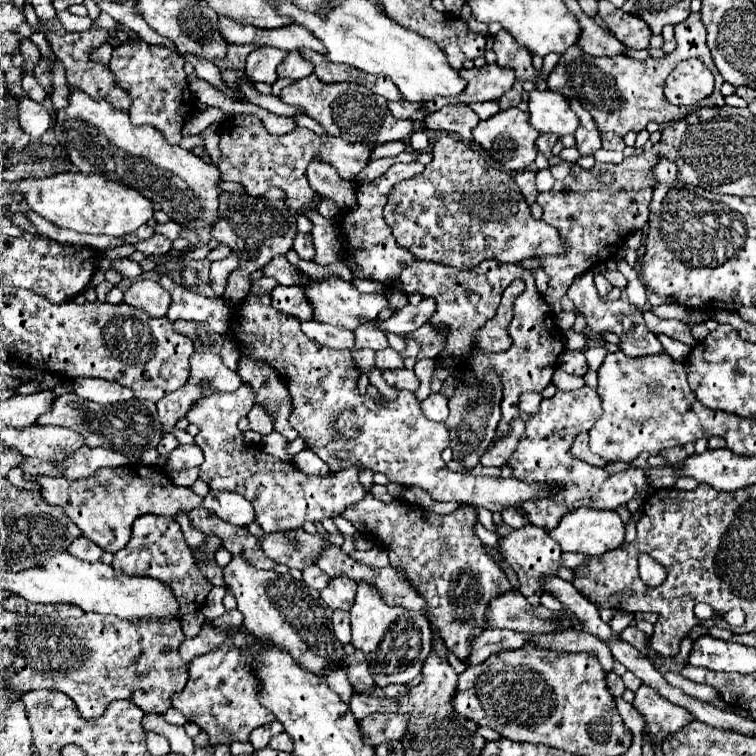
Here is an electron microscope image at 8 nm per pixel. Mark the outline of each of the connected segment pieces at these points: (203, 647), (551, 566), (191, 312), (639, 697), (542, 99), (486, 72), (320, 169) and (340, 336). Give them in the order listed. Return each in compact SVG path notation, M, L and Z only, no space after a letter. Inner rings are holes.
M232 610L232 612L226 612L218 618L206 620L198 636L186 638L180 644L182 660L188 664L194 656L200 656L200 654L214 650L218 644L222 644L226 640L226 632L238 628L240 624L242 624L242 614L238 610Z
M524 526L514 530L512 534L504 536L500 540L500 554L510 562L510 566L516 570L520 580L520 592L530 600L530 604L540 606L540 590L542 590L542 576L556 576L562 566L562 550L558 544L548 536L544 528L538 526Z
M168 274L160 276L160 284L170 292L172 304L168 308L168 318L170 320L200 320L206 322L210 320L210 326L214 332L224 334L230 326L230 308L224 306L224 300L218 298L206 298L200 294L194 294L186 290L184 286L176 284Z
M642 684L638 688L634 706L644 714L646 730L650 732L652 742L666 738L668 734L676 732L678 728L682 728L694 720L694 716L688 710L684 710L672 702L666 702L658 692L650 690L650 686L646 686L646 684Z
M552 90L530 92L530 124L538 132L552 132L556 136L574 134L578 128L578 116L570 110L568 100Z
M486 64L482 68L462 68L460 76L468 82L468 86L456 98L442 98L438 96L434 102L426 102L426 114L440 110L450 102L484 102L484 100L498 100L506 90L514 84L514 72L510 68L500 68L496 64Z
M314 160L308 166L308 180L310 180L310 186L322 198L334 200L340 210L350 212L350 210L356 208L354 184L352 182L346 182L346 180L340 180L338 172L330 164L324 164L320 160Z
M308 320L308 322L302 322L302 332L310 340L316 340L318 344L328 346L328 348L338 348L338 350L354 348L354 332L346 328L322 324L318 320Z

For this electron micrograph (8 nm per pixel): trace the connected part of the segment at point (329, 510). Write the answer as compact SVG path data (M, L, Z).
M242 384L234 392L212 392L210 396L204 396L202 400L198 400L198 404L194 404L194 408L190 408L186 420L200 428L200 432L194 438L204 452L204 464L200 466L200 480L204 480L212 490L230 490L244 496L254 506L256 522L264 528L264 532L286 532L286 530L302 528L304 522L320 522L324 518L340 516L342 510L346 510L350 504L360 502L366 496L366 490L358 480L358 474L362 470L358 466L330 472L328 476L310 476L298 470L296 466L292 466L290 462L282 462L274 458L272 454L264 452L260 446L248 444L244 440L244 434L238 430L238 420L240 416L246 416L252 406L254 406L254 392L250 392L246 384Z

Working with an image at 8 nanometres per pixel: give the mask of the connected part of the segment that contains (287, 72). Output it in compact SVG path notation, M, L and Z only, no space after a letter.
M290 52L286 60L278 66L278 76L280 78L290 78L290 80L302 80L312 74L312 64L308 64L298 52Z

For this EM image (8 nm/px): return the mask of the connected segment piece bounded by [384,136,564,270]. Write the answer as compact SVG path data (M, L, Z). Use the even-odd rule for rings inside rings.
M454 136L438 138L432 150L432 162L424 168L424 172L398 182L390 190L388 202L384 206L384 218L398 246L406 248L416 260L430 260L460 270L470 270L488 258L498 262L520 262L524 258L564 252L558 230L542 220L532 218L522 192L518 192L518 186L514 184L514 178L502 170L488 168L474 144L456 140Z

